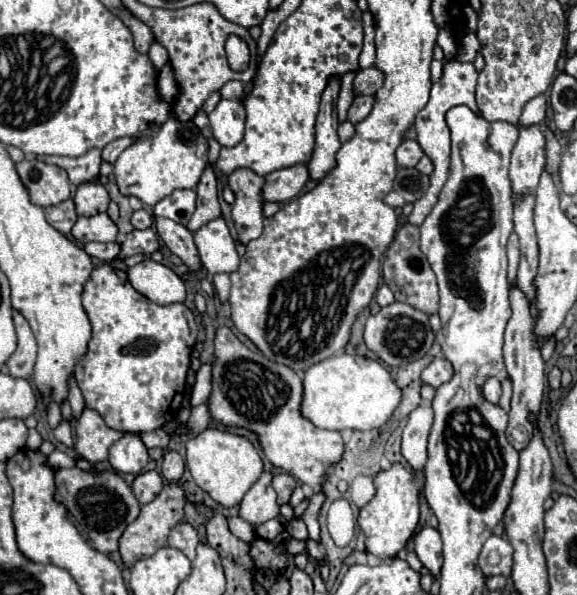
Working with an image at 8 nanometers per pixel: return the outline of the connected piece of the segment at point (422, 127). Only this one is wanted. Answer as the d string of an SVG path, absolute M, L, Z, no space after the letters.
M451 60L444 64L444 71L441 76L441 80L437 84L431 86L431 96L429 96L429 102L427 106L417 114L415 118L415 130L417 130L417 142L419 146L423 148L423 152L433 160L435 164L435 170L431 174L431 186L427 190L427 194L415 202L415 208L413 208L413 214L407 218L409 224L415 224L415 226L421 226L427 212L433 208L433 204L437 202L437 196L449 176L449 150L451 150L451 140L449 140L449 128L447 128L447 122L445 122L445 112L453 106L459 106L459 104L467 104L471 110L477 112L477 104L473 100L475 96L475 84L477 84L477 70L475 66L470 62L459 62L459 60Z

